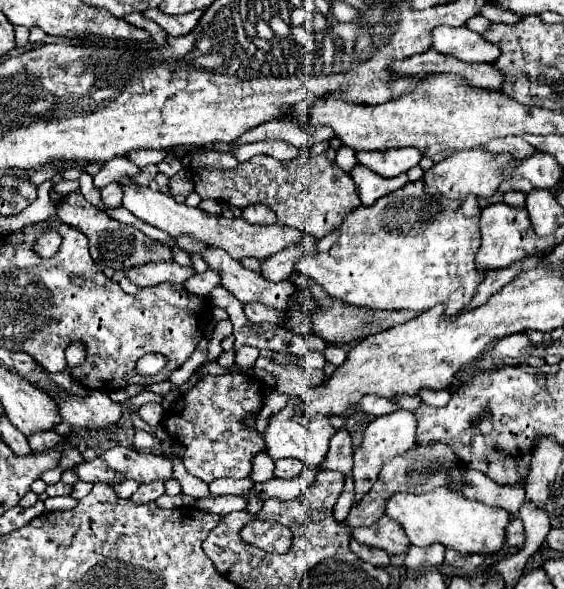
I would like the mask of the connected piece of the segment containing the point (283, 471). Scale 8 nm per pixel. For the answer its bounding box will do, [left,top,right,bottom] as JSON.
[274,457,304,479]

